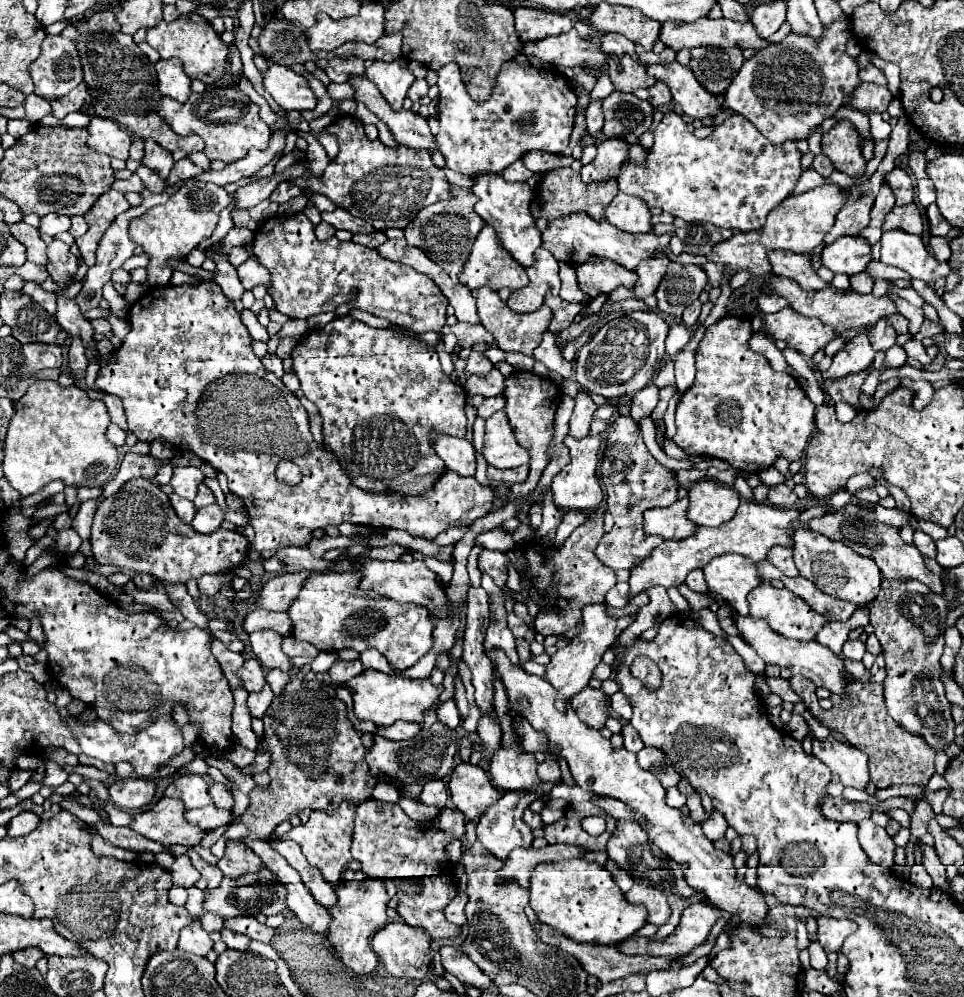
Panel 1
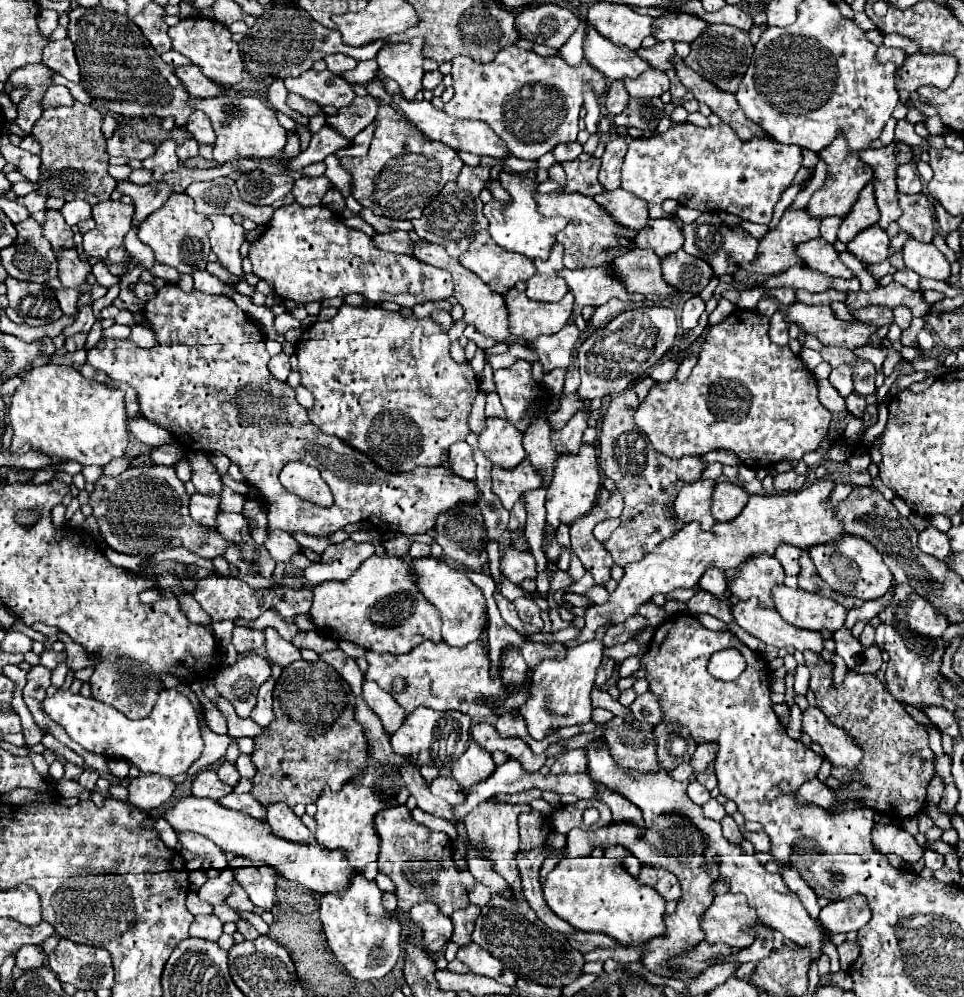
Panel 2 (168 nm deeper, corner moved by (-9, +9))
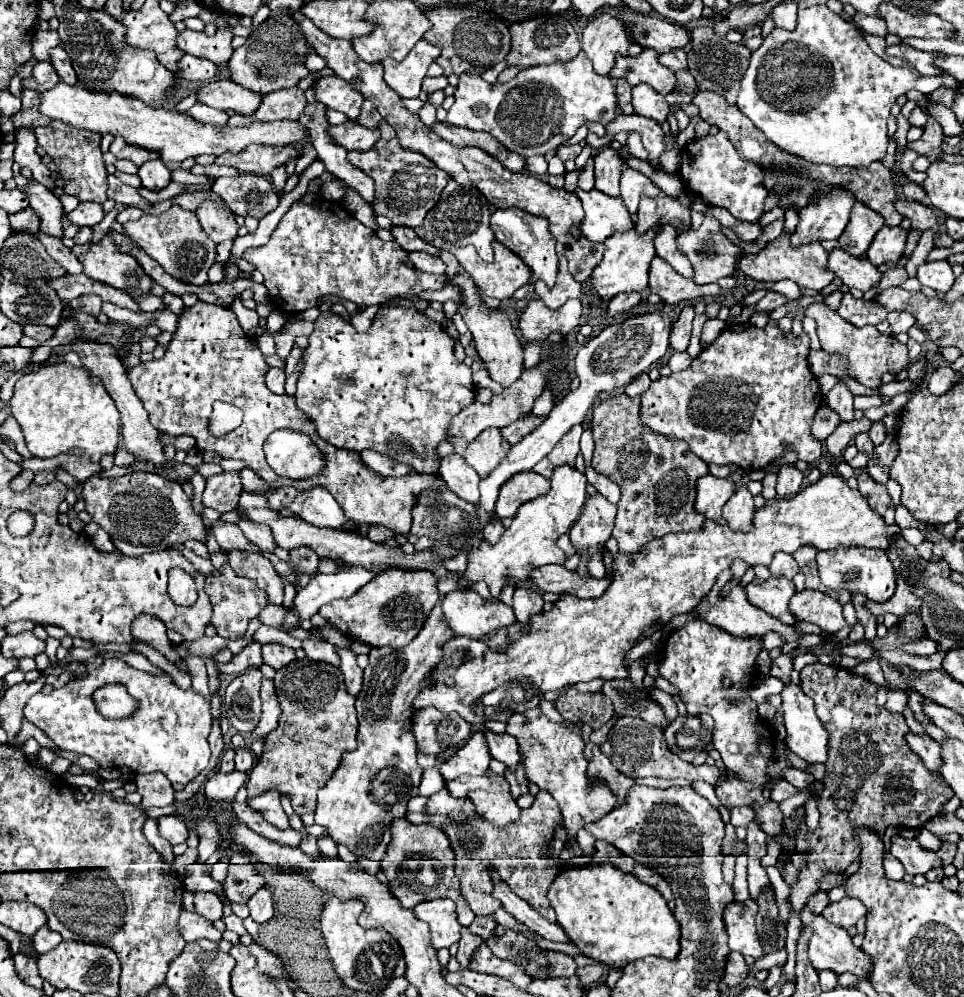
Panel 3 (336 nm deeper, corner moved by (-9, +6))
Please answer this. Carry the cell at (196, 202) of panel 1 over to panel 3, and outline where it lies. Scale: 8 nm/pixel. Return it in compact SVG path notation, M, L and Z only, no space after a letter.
M173 205L165 213L141 215L137 221L129 221L123 227L127 235L131 235L139 247L149 257L153 257L169 275L193 285L207 283L207 271L215 261L215 243L203 235L199 219L193 211L185 211L179 205Z

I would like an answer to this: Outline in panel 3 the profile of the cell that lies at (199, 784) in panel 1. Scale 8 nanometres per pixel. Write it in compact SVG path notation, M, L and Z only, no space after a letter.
M215 771L207 779L203 793L209 801L229 801L235 797L235 793L245 783L245 779L247 779L247 775L239 773L239 771L233 771L231 775L223 775L223 773Z

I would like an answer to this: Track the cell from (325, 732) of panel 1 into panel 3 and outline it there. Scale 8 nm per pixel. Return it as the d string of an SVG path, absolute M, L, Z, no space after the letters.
M307 657L295 659L289 667L279 669L273 681L281 707L279 727L265 737L263 755L247 781L249 799L277 789L291 799L297 815L313 813L317 789L321 789L337 771L343 753L357 747L355 699L347 693L343 673L337 667L313 663Z

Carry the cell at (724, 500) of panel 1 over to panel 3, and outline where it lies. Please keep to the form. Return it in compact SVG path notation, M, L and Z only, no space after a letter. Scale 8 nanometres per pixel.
M739 487L733 497L725 503L723 507L723 519L727 521L727 527L735 531L747 531L751 527L755 503L753 495L749 493L747 487Z

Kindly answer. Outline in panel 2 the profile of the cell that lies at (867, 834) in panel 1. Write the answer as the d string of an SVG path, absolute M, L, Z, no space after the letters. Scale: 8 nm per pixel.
M887 824L887 826L875 826L873 828L873 846L877 848L877 852L881 854L897 854L901 856L907 864L915 864L917 860L921 860L925 848L917 844L917 840L905 832L899 826Z

